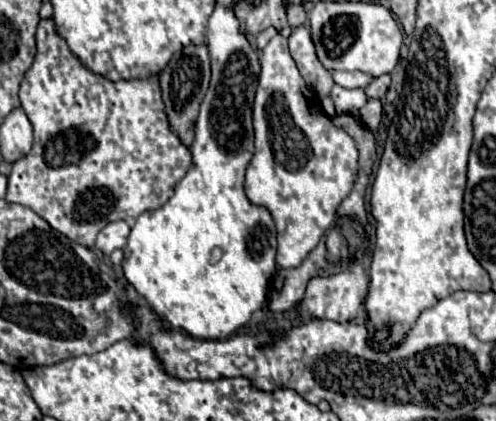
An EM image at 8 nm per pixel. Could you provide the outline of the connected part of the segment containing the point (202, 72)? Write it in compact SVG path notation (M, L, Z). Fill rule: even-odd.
M188 46L182 48L170 62L164 72L160 72L160 90L162 90L162 100L166 106L166 116L170 130L180 138L180 142L190 148L194 140L194 126L198 120L198 110L200 104L206 96L210 84L210 56L206 46Z

